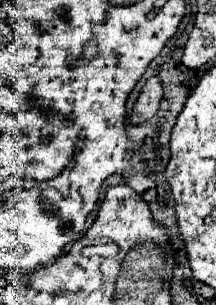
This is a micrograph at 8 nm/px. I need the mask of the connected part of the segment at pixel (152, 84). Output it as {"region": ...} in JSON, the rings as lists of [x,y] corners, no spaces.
{"region":[[[151,77],[145,83],[145,87],[143,87],[143,91],[141,91],[141,95],[139,95],[137,103],[135,103],[135,109],[131,113],[131,123],[133,125],[141,125],[141,123],[149,121],[157,113],[161,99],[163,99],[161,79],[159,77]]]}

